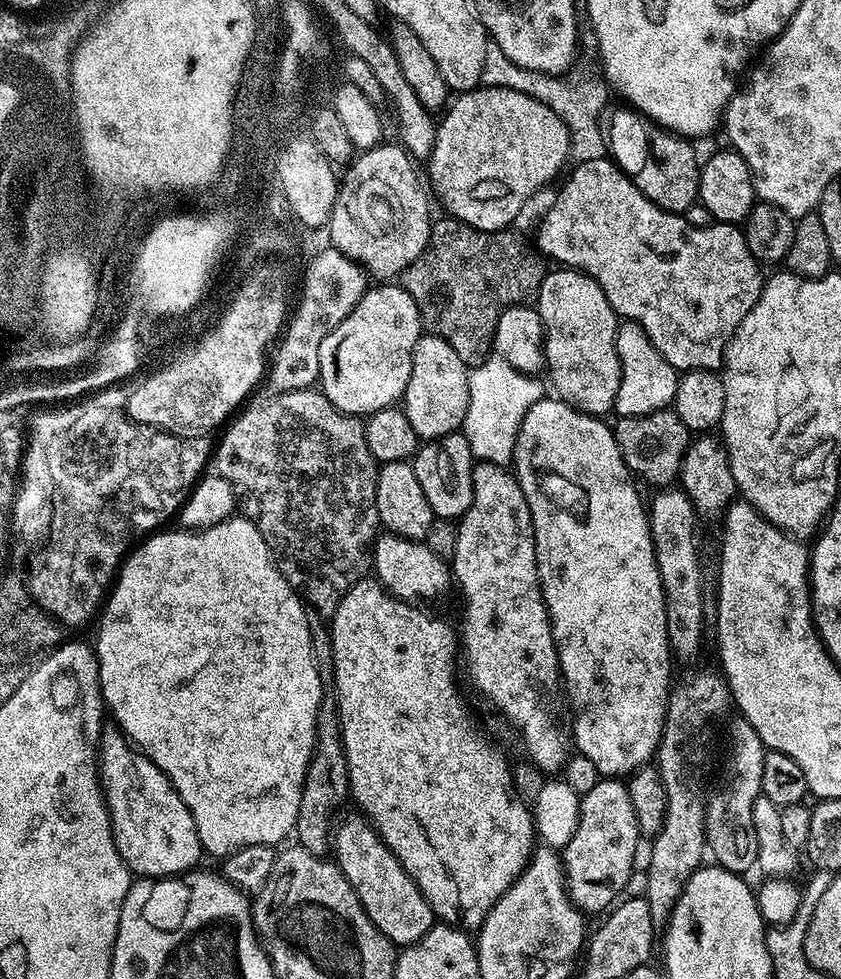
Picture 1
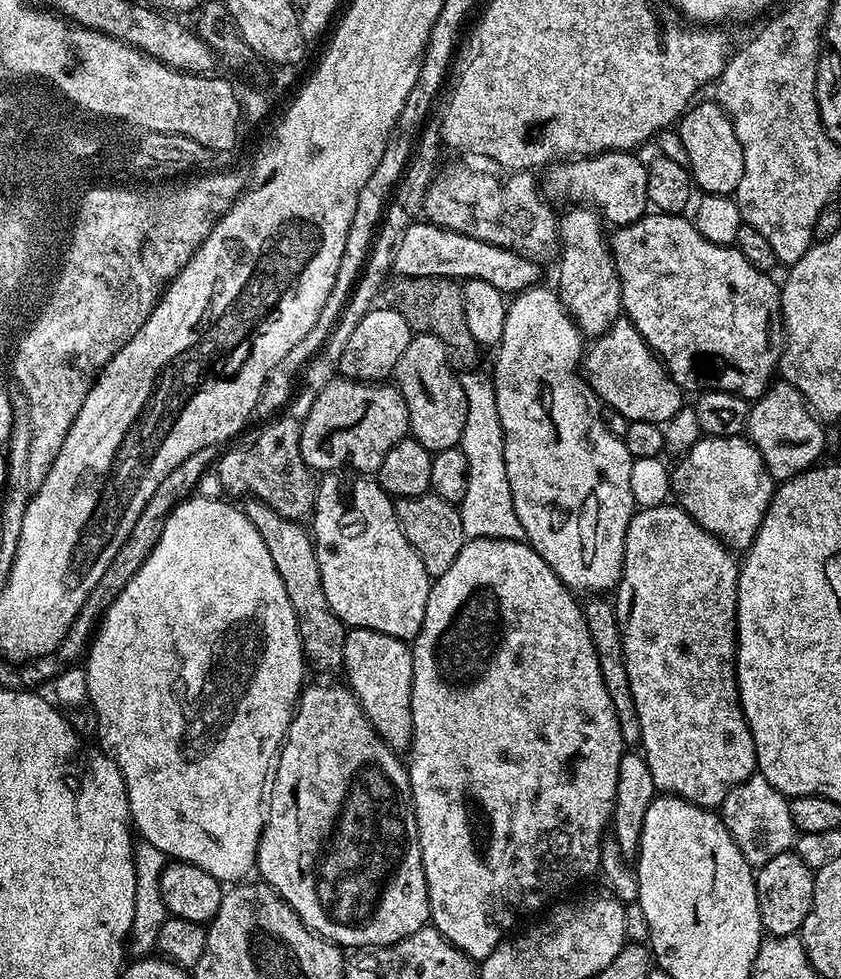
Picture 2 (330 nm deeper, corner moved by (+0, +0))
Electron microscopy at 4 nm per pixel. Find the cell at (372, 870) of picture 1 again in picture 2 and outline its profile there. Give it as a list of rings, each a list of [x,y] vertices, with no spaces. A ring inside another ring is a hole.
[[[312,684],[301,691],[296,701],[296,715],[293,716],[284,743],[274,761],[274,775],[270,780],[270,795],[266,800],[264,829],[256,851],[255,871],[260,871],[259,879],[274,889],[291,906],[294,914],[310,931],[330,940],[344,950],[357,948],[380,948],[383,944],[396,944],[406,939],[429,923],[428,883],[422,866],[420,839],[416,829],[416,812],[412,808],[412,787],[408,781],[408,770],[393,748],[374,730],[366,718],[362,706],[356,700],[351,688],[340,684]]]

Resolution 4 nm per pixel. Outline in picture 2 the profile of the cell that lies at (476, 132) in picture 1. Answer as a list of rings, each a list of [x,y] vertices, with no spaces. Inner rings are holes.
[[[635,151],[631,152],[599,152],[597,156],[581,156],[561,160],[555,164],[547,165],[542,175],[542,195],[545,200],[553,205],[559,204],[572,206],[591,206],[599,211],[601,217],[609,225],[616,228],[625,228],[628,224],[638,222],[649,211],[648,202],[648,164],[636,157]]]

